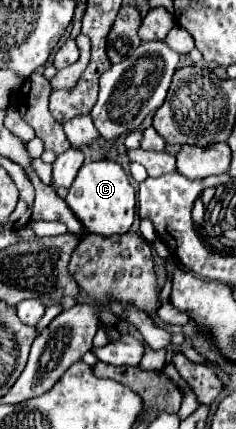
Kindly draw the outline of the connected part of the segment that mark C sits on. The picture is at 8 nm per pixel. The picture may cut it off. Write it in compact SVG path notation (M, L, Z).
M111 160L85 164L73 180L65 202L83 224L87 234L99 234L105 238L113 234L125 234L129 232L135 218L135 190L129 184L125 170Z

